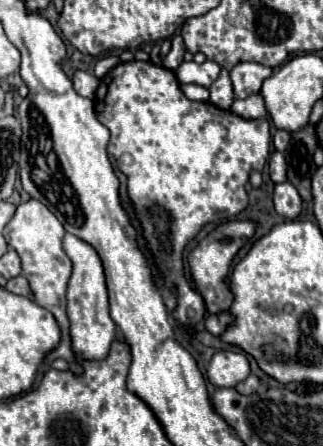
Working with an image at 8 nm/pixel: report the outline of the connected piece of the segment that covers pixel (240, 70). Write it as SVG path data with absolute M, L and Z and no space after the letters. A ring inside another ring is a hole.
M243 61L237 63L231 69L231 83L233 83L233 93L237 99L245 99L253 93L259 93L261 83L271 75L271 69L253 63L253 61Z

